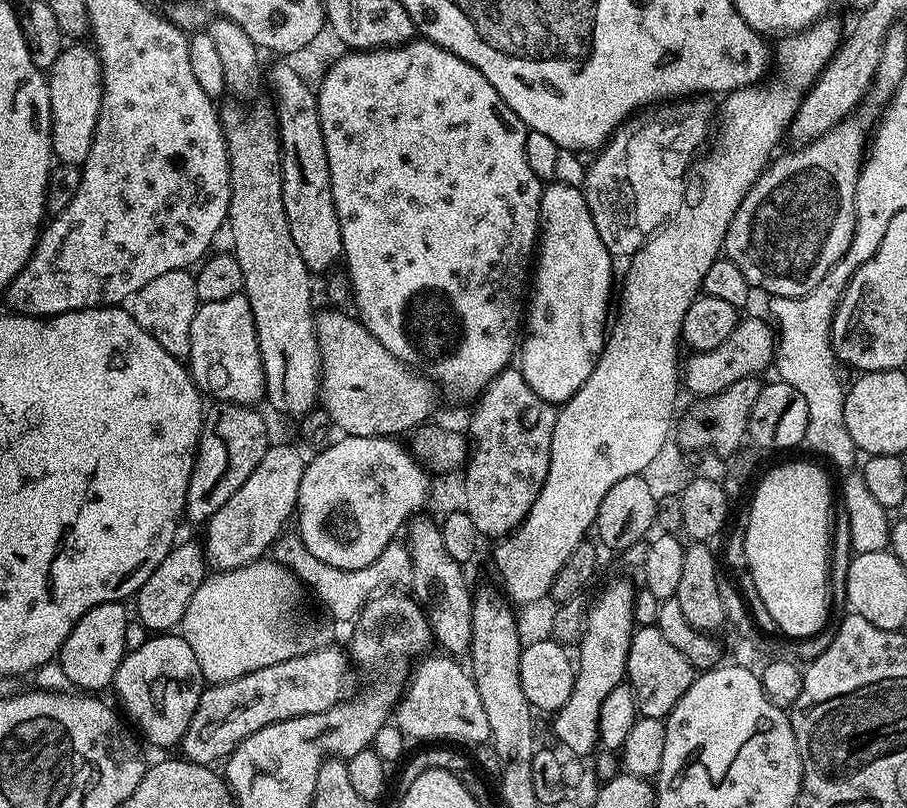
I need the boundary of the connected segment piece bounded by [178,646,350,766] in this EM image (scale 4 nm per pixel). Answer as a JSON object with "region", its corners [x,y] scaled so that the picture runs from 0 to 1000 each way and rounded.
{"region":[[[345,801],[344,806],[336,807],[315,819],[307,819],[302,824],[293,824],[289,829],[280,829],[261,842],[255,842],[248,847],[235,847],[226,850],[221,860],[218,879],[214,879],[214,889],[209,889],[209,899],[205,903],[202,916],[196,926],[202,939],[208,941],[212,946],[226,948],[237,947],[237,941],[246,942],[256,934],[256,931],[268,916],[276,913],[289,899],[308,896],[313,891],[323,891],[330,886],[341,886],[352,881],[362,881],[380,865],[379,855],[384,851],[384,827],[386,817],[370,802]]]}

